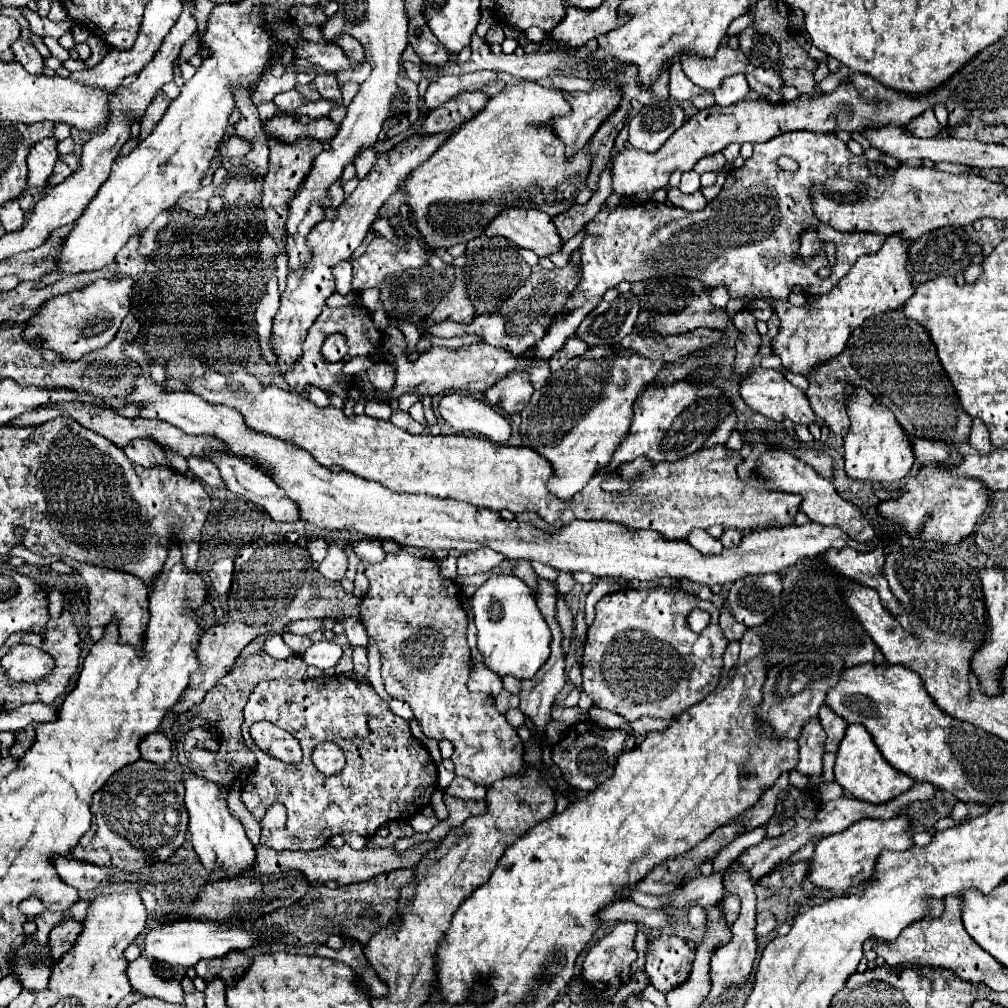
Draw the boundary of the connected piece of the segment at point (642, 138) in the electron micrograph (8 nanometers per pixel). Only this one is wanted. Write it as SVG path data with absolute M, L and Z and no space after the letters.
M669 98L653 106L643 106L641 112L629 122L629 142L633 148L657 152L677 128L685 122L683 108L677 100Z

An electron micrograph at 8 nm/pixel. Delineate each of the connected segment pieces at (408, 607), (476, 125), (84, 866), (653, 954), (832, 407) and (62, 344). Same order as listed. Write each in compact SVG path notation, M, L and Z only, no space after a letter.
M399 550L397 554L387 554L383 562L367 566L367 568L365 568L365 574L367 574L367 578L369 578L369 590L367 590L367 594L363 596L363 600L361 600L361 616L359 616L359 618L361 618L361 622L363 622L365 630L367 630L369 640L375 642L377 648L379 648L379 652L381 652L381 664L383 664L381 674L383 674L383 682L385 682L387 694L389 694L391 698L397 698L397 700L407 702L407 704L411 706L411 710L413 710L415 718L419 720L421 730L423 730L425 736L435 738L435 740L447 738L447 740L453 742L455 752L453 752L451 760L453 760L453 764L455 764L455 774L457 774L457 776L471 778L473 782L477 782L477 784L485 786L485 788L489 788L489 784L493 784L495 780L517 772L517 770L523 766L523 754L525 754L523 740L517 736L517 730L507 722L505 714L501 714L501 712L495 708L495 698L493 698L493 696L481 694L481 692L471 692L471 690L467 688L473 662L471 662L471 654L469 654L469 646L467 646L467 614L465 614L465 610L463 610L463 606L461 606L461 600L459 600L459 594L461 594L459 584L457 584L455 580L443 578L443 576L439 574L439 566L437 566L435 560L431 560L431 558L427 558L427 556L423 556L423 558L421 558L421 556L413 556L413 554L405 552L405 550Z
M499 72L498 79L505 82L505 88L407 178L407 206L417 216L419 232L429 238L429 244L435 242L437 248L449 248L481 236L489 220L509 208L537 208L549 216L557 216L569 210L575 204L577 194L585 188L589 176L589 144L577 152L573 160L565 160L565 144L561 144L557 134L547 126L549 120L571 112L565 90L545 88L533 80L523 80L505 72Z
M53 856L51 864L61 876L61 880L77 890L93 890L97 886L109 884L111 880L111 874L99 868L97 864L75 860L73 856Z
M657 936L649 942L645 952L645 972L649 976L649 984L667 994L677 984L683 984L689 978L693 956L697 944L693 940L683 940L679 936Z
M901 308L865 320L865 324L855 328L849 336L845 350L835 356L835 360L817 364L817 368L807 374L807 380L809 388L805 390L805 396L809 396L813 412L825 420L833 434L845 436L849 430L843 394L845 384L853 384L865 388L883 406L887 406L909 436L951 444L965 442L969 438L971 416L961 408L953 384L941 368L935 344L929 340L927 328L909 320Z
M123 276L123 278L117 278L117 280L95 280L93 284L81 288L81 290L73 290L73 292L67 292L63 296L55 296L51 300L47 300L43 304L43 310L39 310L29 320L29 326L25 328L23 338L29 340L29 342L35 340L35 338L41 338L45 348L57 352L65 360L79 360L89 352L105 348L115 338L123 318L129 312L129 292L131 292L131 288L133 288L133 280L129 276Z

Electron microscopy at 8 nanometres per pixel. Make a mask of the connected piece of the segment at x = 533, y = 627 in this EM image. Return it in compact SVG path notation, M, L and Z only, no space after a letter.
M493 574L471 598L475 612L475 626L479 630L477 648L487 660L487 666L503 676L513 674L519 680L533 678L535 672L549 658L551 632L543 620L533 590L513 574Z

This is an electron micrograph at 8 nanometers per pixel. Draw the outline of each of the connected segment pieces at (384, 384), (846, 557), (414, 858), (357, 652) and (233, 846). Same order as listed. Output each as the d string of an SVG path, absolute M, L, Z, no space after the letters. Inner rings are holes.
M375 364L373 368L369 368L367 378L373 384L373 392L389 392L389 388L393 388L395 384L393 368L387 364Z
M877 544L875 550L871 552L857 552L853 548L841 548L841 550L827 550L823 554L823 560L841 576L855 580L857 584L869 586L873 590L879 592L881 602L887 604L887 608L891 610L891 614L897 616L897 620L905 630L913 632L909 626L909 620L903 610L903 606L897 602L897 598L891 594L887 580L881 576L881 566L885 562L885 554L883 554L883 546Z
M423 842L417 846L411 846L403 854L397 854L393 846L389 848L363 848L363 850L353 850L349 844L341 848L333 848L329 844L317 848L317 850L271 850L265 846L257 846L257 864L249 868L253 874L273 874L273 872L287 872L287 870L297 870L304 874L310 883L327 882L333 880L337 886L347 886L355 884L361 880L371 880L377 874L399 870L399 868L413 868L425 852L429 852L437 842Z
M351 646L353 650L353 664L355 664L355 672L365 676L367 674L367 668L369 668L369 662L367 662L367 650L363 646Z
M193 772L183 774L183 786L185 786L185 806L189 812L189 834L193 850L197 852L207 870L213 870L215 866L221 864L229 872L229 876L239 876L245 868L253 864L255 846L245 836L241 820L237 820L227 806L227 796L231 788L221 788L221 784L213 784Z

